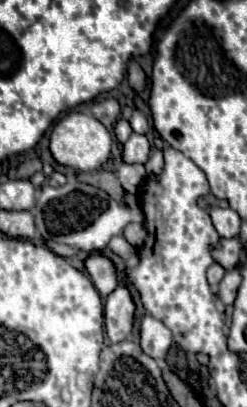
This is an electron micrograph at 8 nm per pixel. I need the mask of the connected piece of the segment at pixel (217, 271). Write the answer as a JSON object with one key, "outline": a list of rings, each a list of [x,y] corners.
{"outline":[[[213,263],[209,269],[207,269],[207,281],[209,281],[209,285],[211,285],[211,291],[215,293],[217,291],[217,283],[221,281],[221,277],[225,275],[225,269],[221,267],[221,265],[217,265],[217,263]]]}

